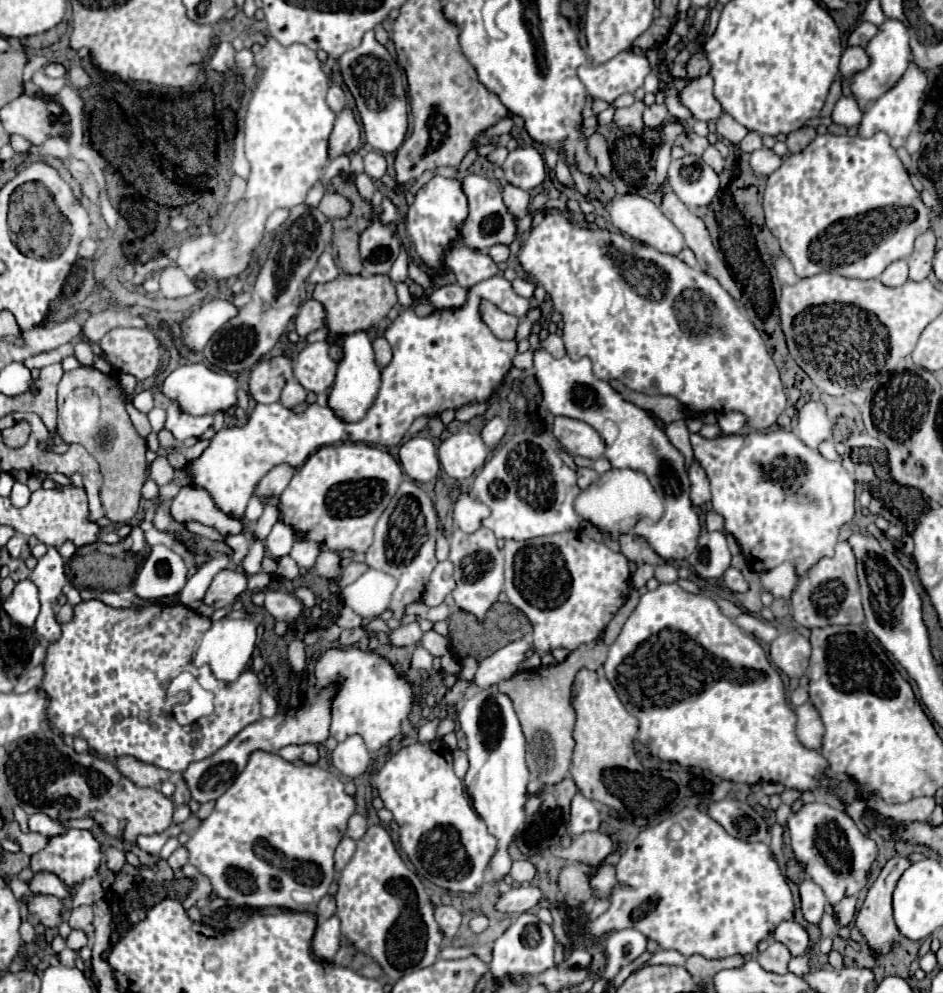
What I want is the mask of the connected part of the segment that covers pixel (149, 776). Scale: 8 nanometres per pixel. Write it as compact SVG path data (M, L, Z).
M123 756L117 760L117 766L123 776L133 780L137 786L157 786L165 780L169 780L171 772L157 768L153 764L145 764L133 756Z

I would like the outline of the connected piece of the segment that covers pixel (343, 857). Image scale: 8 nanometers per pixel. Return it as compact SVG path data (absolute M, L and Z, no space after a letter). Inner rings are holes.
M345 836L335 850L335 870L343 870L347 866L347 862L351 860L351 856L355 854L355 850L357 850L357 842L353 838Z

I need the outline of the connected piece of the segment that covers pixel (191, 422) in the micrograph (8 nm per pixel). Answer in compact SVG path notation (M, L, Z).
M173 400L167 404L167 422L165 428L173 434L177 442L185 442L187 438L205 434L213 424L213 416L191 416L179 408Z

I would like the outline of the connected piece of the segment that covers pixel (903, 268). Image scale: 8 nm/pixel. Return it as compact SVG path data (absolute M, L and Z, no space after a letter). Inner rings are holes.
M897 260L891 266L885 268L885 272L881 274L881 282L885 286L901 286L905 280L909 278L909 268L907 268L907 260Z

